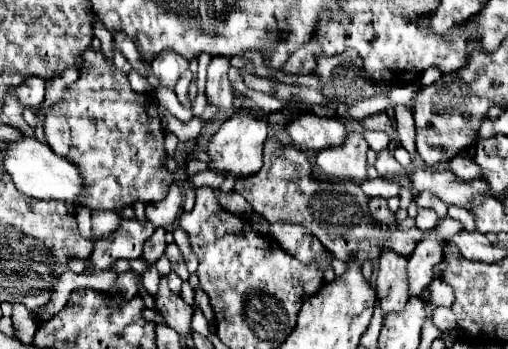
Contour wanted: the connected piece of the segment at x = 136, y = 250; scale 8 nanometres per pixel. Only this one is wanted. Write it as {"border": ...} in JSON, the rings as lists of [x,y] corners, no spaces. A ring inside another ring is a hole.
{"border":[[[122,219],[120,227],[106,239],[96,241],[92,251],[92,271],[108,269],[118,259],[138,259],[142,255],[142,245],[152,237],[156,227],[146,221],[138,223],[136,219]]]}

